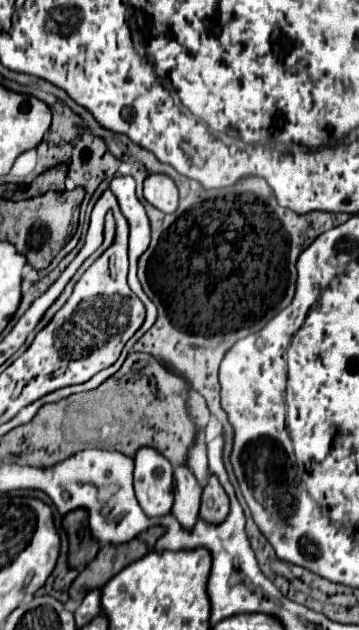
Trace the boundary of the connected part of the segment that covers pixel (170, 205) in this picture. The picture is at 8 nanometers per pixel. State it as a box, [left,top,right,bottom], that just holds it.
[143,174,177,214]

